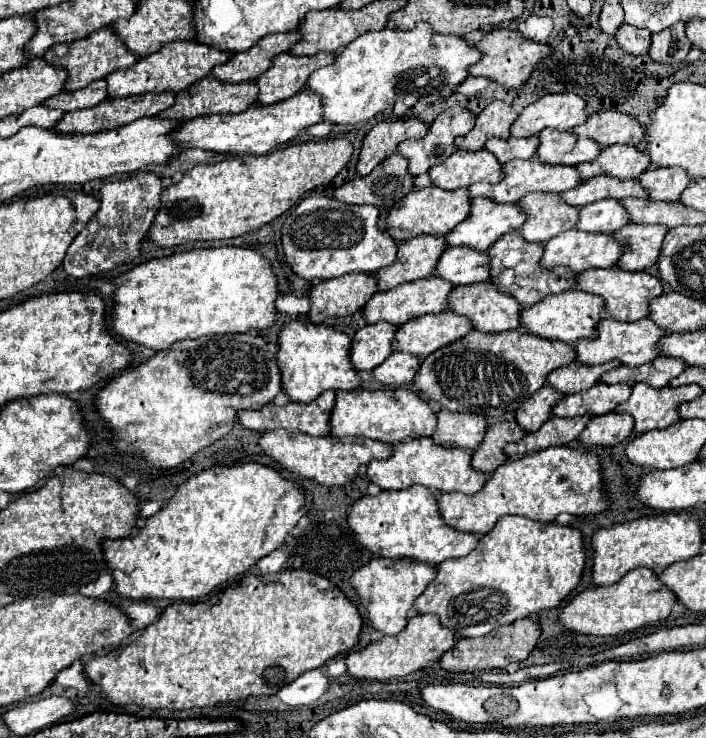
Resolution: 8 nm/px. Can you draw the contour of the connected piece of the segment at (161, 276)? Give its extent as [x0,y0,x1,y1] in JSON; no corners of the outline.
[111,246,277,350]

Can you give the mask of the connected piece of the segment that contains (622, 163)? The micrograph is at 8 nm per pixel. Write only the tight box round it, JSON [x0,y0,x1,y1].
[575,144,649,180]

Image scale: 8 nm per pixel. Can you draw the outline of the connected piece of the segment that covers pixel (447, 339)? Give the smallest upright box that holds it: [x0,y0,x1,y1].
[393,312,473,358]

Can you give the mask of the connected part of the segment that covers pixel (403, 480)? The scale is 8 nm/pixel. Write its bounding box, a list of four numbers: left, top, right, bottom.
[365,438,487,494]

